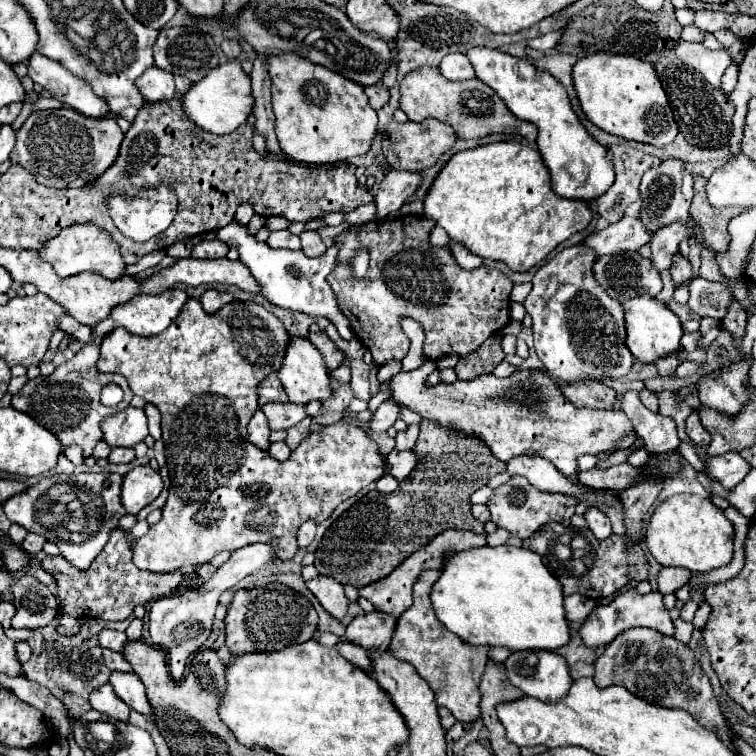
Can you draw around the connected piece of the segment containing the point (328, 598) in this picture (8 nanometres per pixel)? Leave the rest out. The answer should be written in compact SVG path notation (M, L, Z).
M318 574L316 578L308 580L306 582L308 590L320 600L320 604L338 620L342 620L342 616L346 614L348 610L348 598L344 596L344 590L342 590L342 584L328 578L328 576L322 576Z

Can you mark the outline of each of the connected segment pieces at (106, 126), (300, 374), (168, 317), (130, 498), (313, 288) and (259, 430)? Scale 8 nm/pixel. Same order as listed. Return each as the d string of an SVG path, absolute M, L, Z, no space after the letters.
M72 108L38 110L28 116L16 134L16 146L10 154L14 164L22 164L44 186L80 188L94 182L106 172L118 156L122 144L122 130L114 118L88 118Z
M290 334L286 358L278 370L278 378L288 398L298 404L326 400L330 396L330 378L320 352L302 336Z
M178 288L166 290L160 296L142 294L126 304L120 304L116 310L112 310L110 316L118 326L132 334L154 336L176 320L188 298L188 292Z
M136 466L124 476L122 506L128 514L138 514L162 492L162 478L150 466Z
M232 220L232 224L226 224L216 234L228 246L238 248L240 260L250 268L252 276L260 282L262 294L264 294L266 300L270 300L272 304L278 304L282 308L324 316L324 318L328 318L330 322L336 324L336 330L344 340L354 338L354 332L352 332L352 328L348 324L348 318L340 312L340 308L338 308L338 304L336 304L336 300L332 296L332 290L326 284L326 276L332 272L332 268L336 266L336 258L338 258L338 252L336 252L334 246L328 248L318 258L308 258L302 250L270 248L266 242L258 242L256 236L252 236L248 232L248 226L240 224L238 220Z
M258 408L248 424L248 438L252 440L252 444L256 444L260 450L268 450L270 448L270 426L268 420L264 416L264 412Z

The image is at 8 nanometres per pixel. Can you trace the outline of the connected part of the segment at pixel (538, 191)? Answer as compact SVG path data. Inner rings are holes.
M496 142L454 154L434 178L424 196L424 216L444 228L452 242L462 244L480 258L500 260L514 272L526 272L544 260L560 242L576 232L582 232L592 212L582 200L566 200L554 194L550 174L538 150L518 142Z

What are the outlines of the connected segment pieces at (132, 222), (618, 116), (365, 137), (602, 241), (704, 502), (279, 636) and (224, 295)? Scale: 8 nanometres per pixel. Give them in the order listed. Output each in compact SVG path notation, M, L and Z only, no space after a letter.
M158 186L158 188L152 188L152 190L144 190L138 196L132 196L132 198L130 196L110 198L110 216L116 224L116 228L124 236L132 238L134 242L146 242L152 236L164 232L172 224L174 214L176 214L176 206L178 206L178 200L176 200L174 192L164 188L164 186Z
M588 54L574 64L572 80L586 118L600 130L652 146L668 146L676 138L674 114L650 62L622 54Z
M268 54L266 68L272 80L276 136L290 160L306 164L346 162L370 150L378 118L360 84L292 54Z
M624 216L620 222L610 224L608 228L590 234L584 244L596 252L596 258L616 254L616 252L628 252L638 250L640 246L650 242L650 232L646 232L640 218Z
M680 494L662 502L646 532L646 546L662 566L682 566L690 572L710 572L726 566L732 560L734 524L724 516L724 510L714 506L712 500Z
M268 584L250 590L238 590L226 614L226 646L232 656L248 652L276 652L292 644L314 638L318 616L306 596L284 584Z
M214 288L206 290L206 292L202 294L202 298L200 298L204 310L210 312L210 314L214 314L216 310L220 310L222 306L226 306L226 304L232 302L232 300L234 300L234 296L232 296L230 292L226 292L226 290L214 290Z

